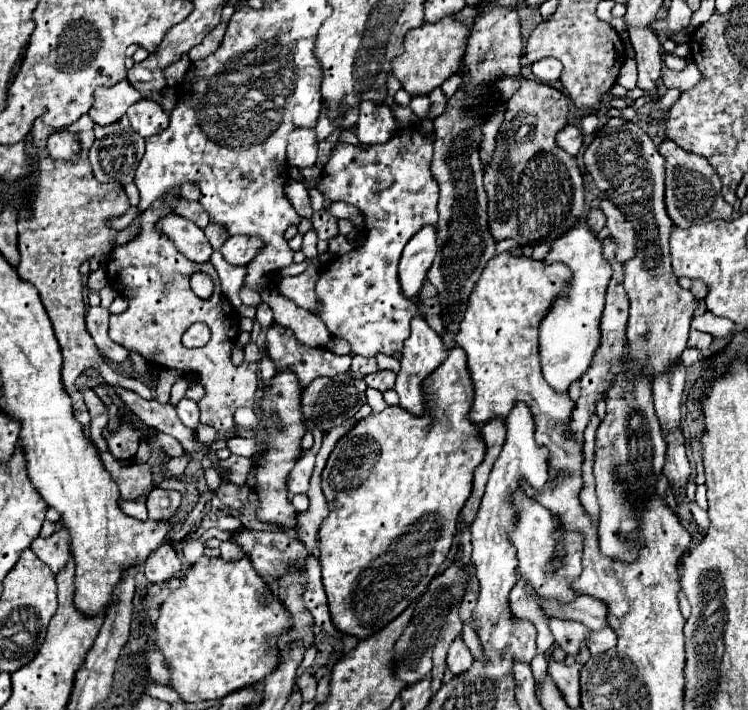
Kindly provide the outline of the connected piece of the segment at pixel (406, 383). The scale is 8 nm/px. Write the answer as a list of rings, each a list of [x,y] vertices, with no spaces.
[[[422,315],[412,319],[412,335],[404,343],[404,353],[402,353],[402,363],[400,363],[400,373],[396,377],[396,393],[400,395],[400,407],[406,409],[408,413],[420,416],[426,411],[425,393],[422,389],[422,381],[442,365],[446,359],[448,351],[442,345],[442,339],[436,331],[428,327],[428,323],[422,319]]]

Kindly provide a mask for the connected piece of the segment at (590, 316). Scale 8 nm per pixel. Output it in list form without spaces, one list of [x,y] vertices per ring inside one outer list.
[[[578,221],[562,239],[552,241],[546,263],[564,263],[572,269],[574,281],[568,295],[558,299],[540,325],[540,361],[548,385],[556,391],[568,391],[570,383],[580,379],[600,345],[600,317],[604,311],[606,287],[612,279],[612,267],[602,257],[602,241],[590,231],[586,221]]]

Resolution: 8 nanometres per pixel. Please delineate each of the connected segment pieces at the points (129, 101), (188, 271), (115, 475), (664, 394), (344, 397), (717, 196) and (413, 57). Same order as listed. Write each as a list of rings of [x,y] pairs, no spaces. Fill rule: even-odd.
[[[122,79],[112,87],[98,87],[94,91],[94,105],[88,111],[88,115],[96,125],[110,125],[118,121],[126,113],[126,109],[138,103],[140,99],[160,101],[160,93],[142,95],[140,91],[130,87],[128,79]]]
[[[164,197],[154,201],[148,211],[140,215],[142,231],[138,239],[114,247],[108,255],[106,273],[110,287],[128,299],[128,311],[120,315],[110,315],[110,339],[128,351],[138,351],[148,363],[162,369],[176,369],[182,375],[198,375],[198,383],[204,387],[204,397],[198,401],[202,417],[200,421],[214,427],[218,435],[226,437],[236,423],[232,419],[238,407],[252,407],[258,389],[258,365],[242,363],[232,365],[230,353],[234,341],[240,333],[240,315],[232,303],[222,295],[220,281],[212,263],[194,263],[186,259],[172,243],[170,237],[156,229],[158,219],[174,213],[176,203],[166,203]],[[192,273],[208,273],[216,285],[210,299],[200,299],[190,289]],[[192,323],[206,323],[212,331],[212,339],[202,349],[188,349],[182,345],[182,335]]]
[[[102,451],[98,455],[104,461],[104,467],[110,473],[110,477],[118,483],[120,495],[124,499],[138,499],[138,497],[146,497],[150,493],[150,489],[152,489],[152,467],[148,463],[142,463],[142,465],[132,463],[128,467],[128,465],[118,463],[112,457],[112,453],[108,453],[108,451]]]
[[[678,361],[678,367],[670,371],[670,375],[658,375],[652,383],[656,415],[660,419],[664,435],[676,431],[680,427],[680,403],[684,391],[684,365]]]
[[[338,375],[332,379],[314,379],[314,383],[310,383],[310,387],[304,389],[302,395],[302,413],[304,413],[304,421],[306,421],[306,429],[314,431],[314,429],[330,429],[340,425],[342,421],[354,417],[358,413],[358,409],[366,403],[366,383],[362,379],[352,379],[350,375]]]
[[[664,139],[658,151],[666,159],[666,191],[664,191],[666,211],[676,227],[690,227],[690,225],[698,225],[706,221],[732,217],[732,205],[728,205],[722,199],[720,177],[704,157],[692,155],[676,147],[674,141],[670,139]]]
[[[448,15],[438,23],[422,23],[422,27],[410,29],[404,39],[404,53],[392,63],[394,77],[410,95],[428,95],[434,87],[440,87],[450,75],[458,73],[468,37],[470,29],[454,15]]]

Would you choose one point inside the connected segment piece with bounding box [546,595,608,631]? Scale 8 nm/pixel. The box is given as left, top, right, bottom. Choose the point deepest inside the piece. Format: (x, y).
(585, 609)

